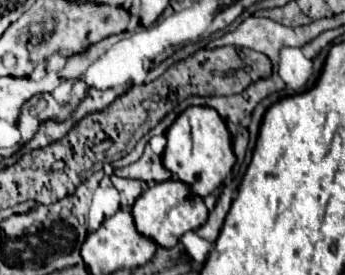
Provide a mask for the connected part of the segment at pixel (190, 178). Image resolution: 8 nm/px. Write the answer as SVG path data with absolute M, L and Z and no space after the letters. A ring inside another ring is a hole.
M211 107L185 109L167 131L167 147L163 153L163 165L179 181L189 185L189 193L195 197L207 197L217 191L227 173L235 165L235 153L231 147L231 135L225 121Z

